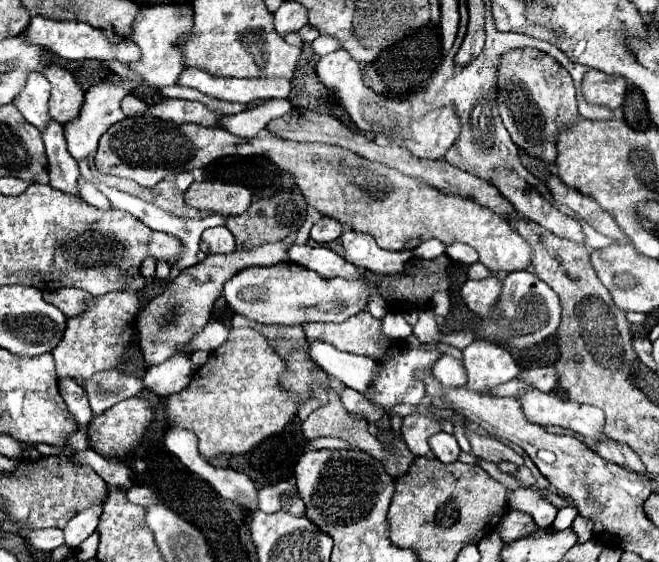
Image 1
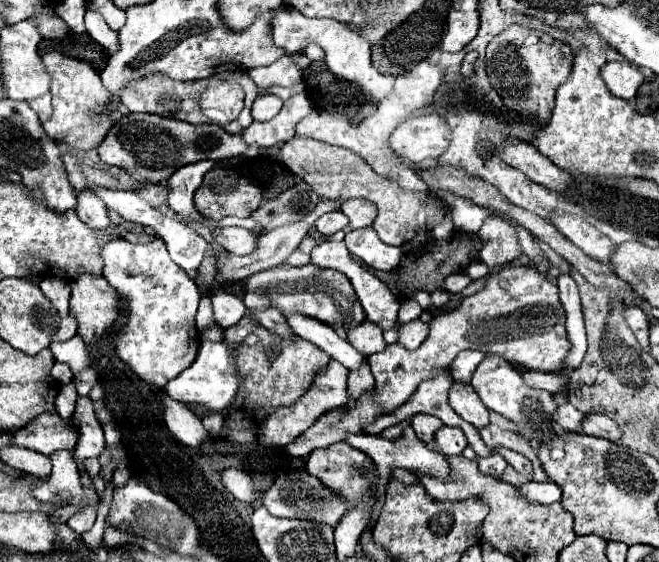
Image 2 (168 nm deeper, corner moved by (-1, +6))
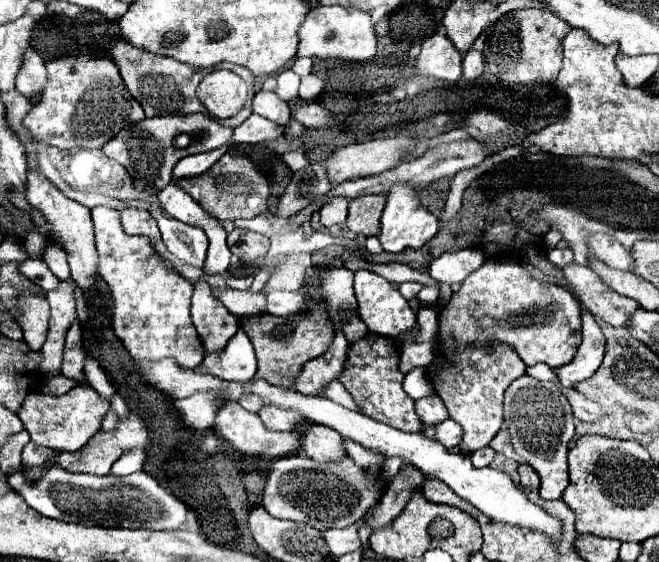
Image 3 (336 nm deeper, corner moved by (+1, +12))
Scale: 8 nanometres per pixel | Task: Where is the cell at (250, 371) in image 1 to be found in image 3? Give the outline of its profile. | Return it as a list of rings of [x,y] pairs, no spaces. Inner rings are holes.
[[[313,304],[311,310],[291,318],[279,318],[271,314],[241,318],[241,330],[249,336],[255,356],[257,356],[257,372],[255,380],[267,380],[273,386],[293,390],[293,382],[299,376],[305,362],[321,356],[331,346],[335,330],[329,322],[327,310],[323,304]]]

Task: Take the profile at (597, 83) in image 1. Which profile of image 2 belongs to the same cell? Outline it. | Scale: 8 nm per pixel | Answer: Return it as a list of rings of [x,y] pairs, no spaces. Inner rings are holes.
[[[607,62],[601,70],[607,88],[625,100],[631,100],[643,84],[643,72],[629,62]]]

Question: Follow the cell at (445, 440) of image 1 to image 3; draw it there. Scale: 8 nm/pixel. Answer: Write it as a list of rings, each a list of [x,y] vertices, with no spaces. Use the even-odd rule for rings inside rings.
[[[447,418],[447,420],[441,422],[441,424],[437,424],[435,430],[437,430],[435,438],[437,438],[447,450],[449,450],[449,448],[455,448],[455,446],[461,442],[461,438],[463,438],[461,426],[459,426],[455,420],[451,420],[451,418]]]

